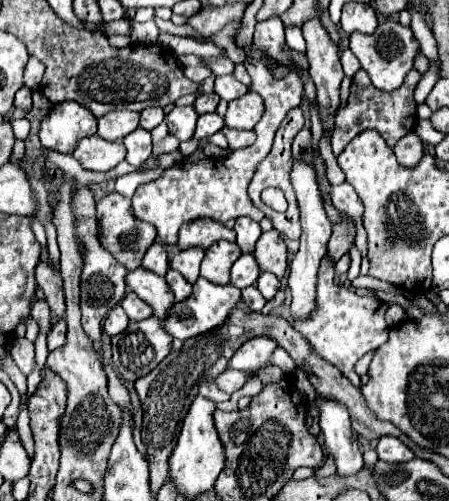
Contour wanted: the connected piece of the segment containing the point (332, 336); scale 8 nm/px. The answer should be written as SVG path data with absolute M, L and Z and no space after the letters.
M325 254L317 274L317 312L313 312L309 320L293 320L293 328L305 340L309 340L311 348L321 358L337 366L353 385L359 387L360 376L353 370L357 360L369 350L377 350L383 342L387 342L387 324L383 318L387 304L377 298L361 298L351 290L343 288L341 284L348 279L347 272L339 276L340 284L333 282L333 275L333 260L329 258L329 254Z

